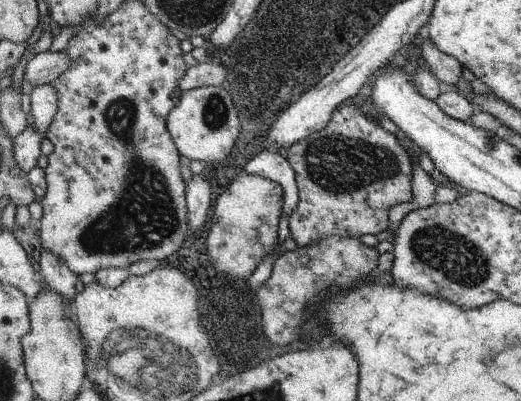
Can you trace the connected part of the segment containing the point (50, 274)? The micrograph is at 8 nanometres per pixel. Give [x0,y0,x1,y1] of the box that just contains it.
[39,246,79,306]

